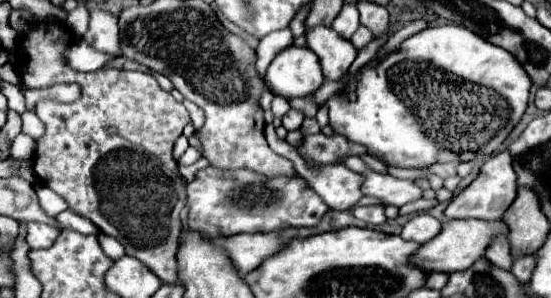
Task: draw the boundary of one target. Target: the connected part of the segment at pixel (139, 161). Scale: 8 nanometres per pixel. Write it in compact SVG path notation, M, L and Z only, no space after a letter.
M36 22L20 40L18 44L18 50L24 52L24 54L16 54L18 58L18 70L20 70L20 78L22 78L22 84L30 90L42 90L42 88L50 88L50 86L56 86L56 84L80 84L80 90L82 90L82 96L80 100L76 102L70 102L70 104L64 104L64 102L56 102L52 98L42 98L38 100L36 104L36 116L46 124L46 134L38 140L38 146L36 146L36 156L34 156L34 172L44 180L44 184L48 188L52 188L56 194L60 194L70 210L78 212L80 216L92 220L104 234L108 236L114 236L116 240L122 242L122 246L126 248L126 254L142 260L162 282L174 282L178 276L176 276L176 250L180 246L180 230L182 230L182 222L180 222L180 210L186 206L186 200L188 200L188 194L186 194L186 180L184 176L178 172L178 166L176 166L176 160L172 156L172 150L174 150L174 142L176 138L182 134L184 126L190 122L190 116L186 112L186 108L176 102L172 98L170 92L164 92L158 82L154 80L154 76L150 74L144 74L144 72L128 72L128 70L118 70L118 68L106 68L106 70L96 70L96 72L78 72L74 68L70 68L66 64L66 58L64 58L64 52L66 48L70 46L70 40L72 40L72 30L68 28L68 24L64 22Z

